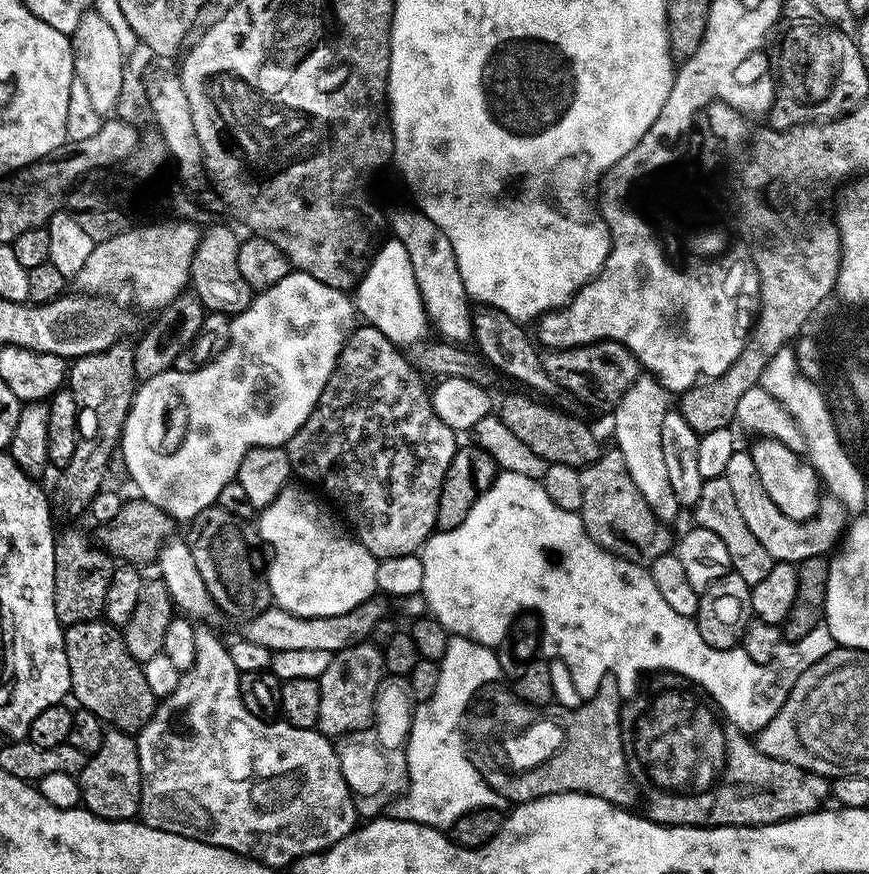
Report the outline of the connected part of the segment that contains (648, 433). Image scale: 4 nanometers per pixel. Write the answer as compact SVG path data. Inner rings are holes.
M641 374L622 394L612 416L612 432L616 435L615 447L626 462L626 470L638 486L638 494L646 498L646 506L656 515L657 520L672 522L682 507L674 498L674 486L670 486L670 474L666 471L666 454L662 454L662 418L670 410L670 393L651 374Z

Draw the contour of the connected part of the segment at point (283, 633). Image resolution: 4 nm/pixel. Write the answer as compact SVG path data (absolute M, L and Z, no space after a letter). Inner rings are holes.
M373 598L362 602L354 610L346 610L346 614L334 614L330 618L317 620L307 620L281 608L270 606L252 620L243 621L242 636L245 640L268 648L272 654L282 650L326 650L330 654L335 654L344 648L365 643L371 637L378 620L386 616L383 602L385 603L383 599Z

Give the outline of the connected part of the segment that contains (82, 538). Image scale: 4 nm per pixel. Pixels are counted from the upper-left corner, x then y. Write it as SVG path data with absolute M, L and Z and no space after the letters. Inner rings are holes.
M68 528L57 535L54 550L54 614L58 614L58 622L62 626L95 620L103 613L114 560L103 547L93 544L88 541L86 533L76 528Z

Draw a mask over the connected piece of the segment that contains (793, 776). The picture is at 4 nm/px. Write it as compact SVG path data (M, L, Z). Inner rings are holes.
M729 726L726 742L731 745L731 764L729 765L730 783L713 797L697 797L696 799L677 799L676 796L655 795L646 803L647 819L665 826L683 826L686 828L735 828L737 826L755 826L758 824L777 824L780 820L792 820L796 816L805 816L811 812L819 812L825 807L824 799L830 796L830 784L823 780L816 770L799 768L790 762L782 762L762 754L760 749L745 733Z

